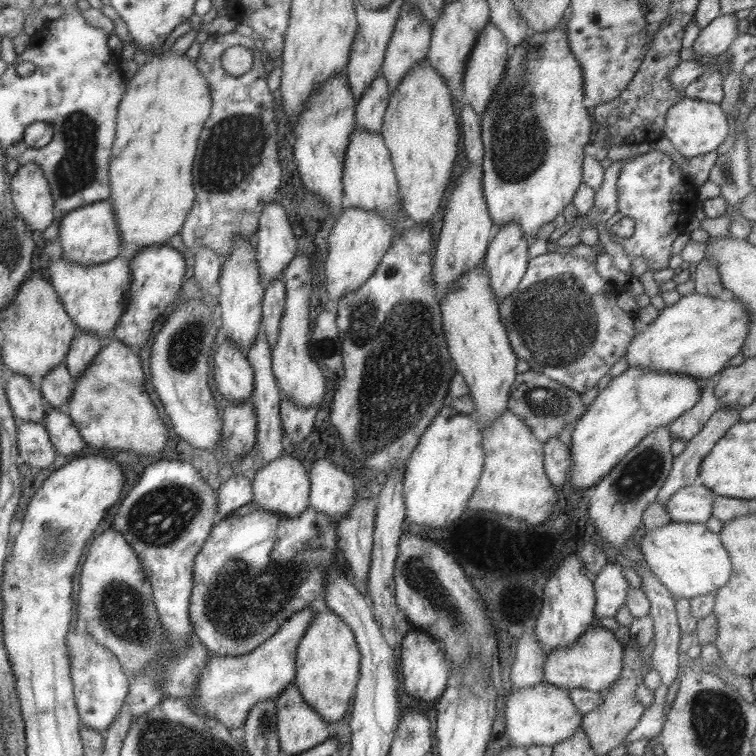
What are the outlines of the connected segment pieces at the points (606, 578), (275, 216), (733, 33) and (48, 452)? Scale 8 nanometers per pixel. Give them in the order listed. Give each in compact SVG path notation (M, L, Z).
M620 559L606 566L593 580L595 586L595 616L614 617L623 605L626 606L626 595L630 584L621 573Z
M272 201L264 207L254 244L262 283L280 279L298 252L283 201Z
M734 13L721 14L710 21L706 28L703 28L698 38L691 46L695 52L695 60L700 61L703 57L718 56L727 52L732 41L738 36L738 18Z
M23 421L17 430L17 443L19 456L34 468L48 468L57 461L58 454L42 423Z

